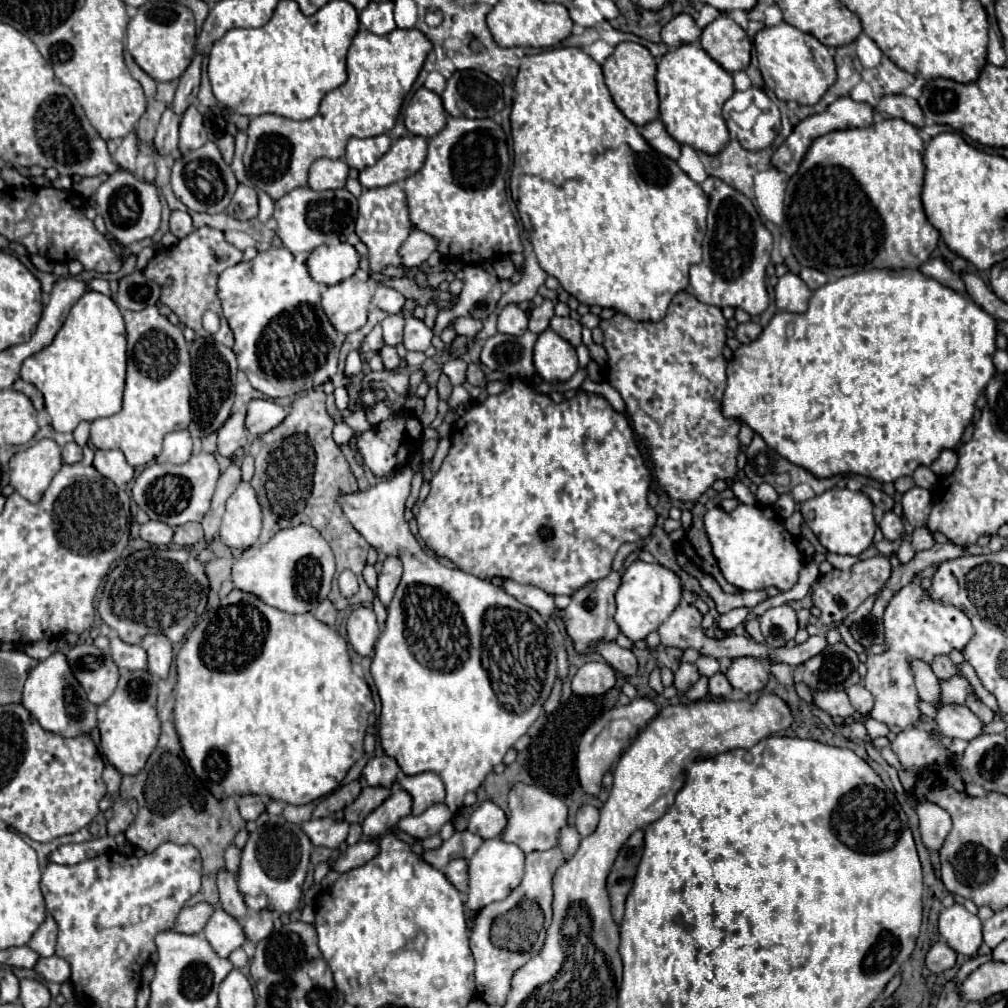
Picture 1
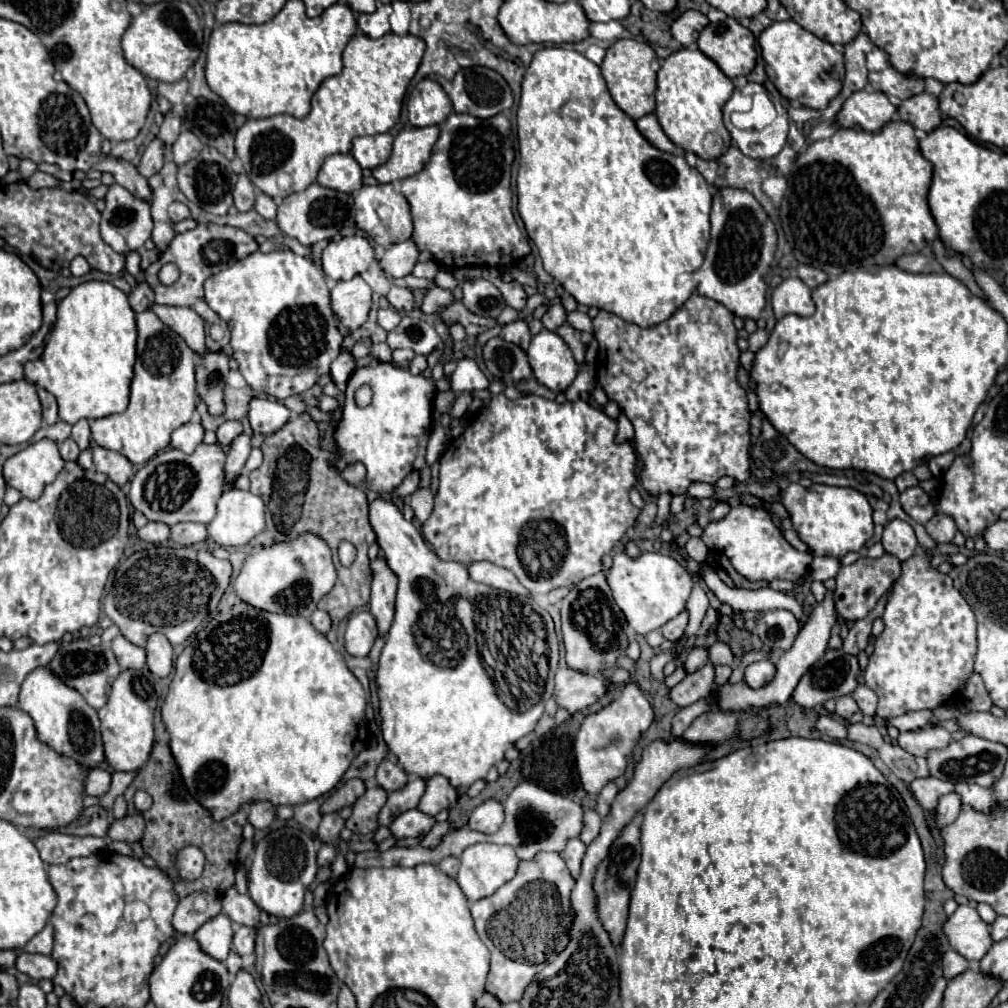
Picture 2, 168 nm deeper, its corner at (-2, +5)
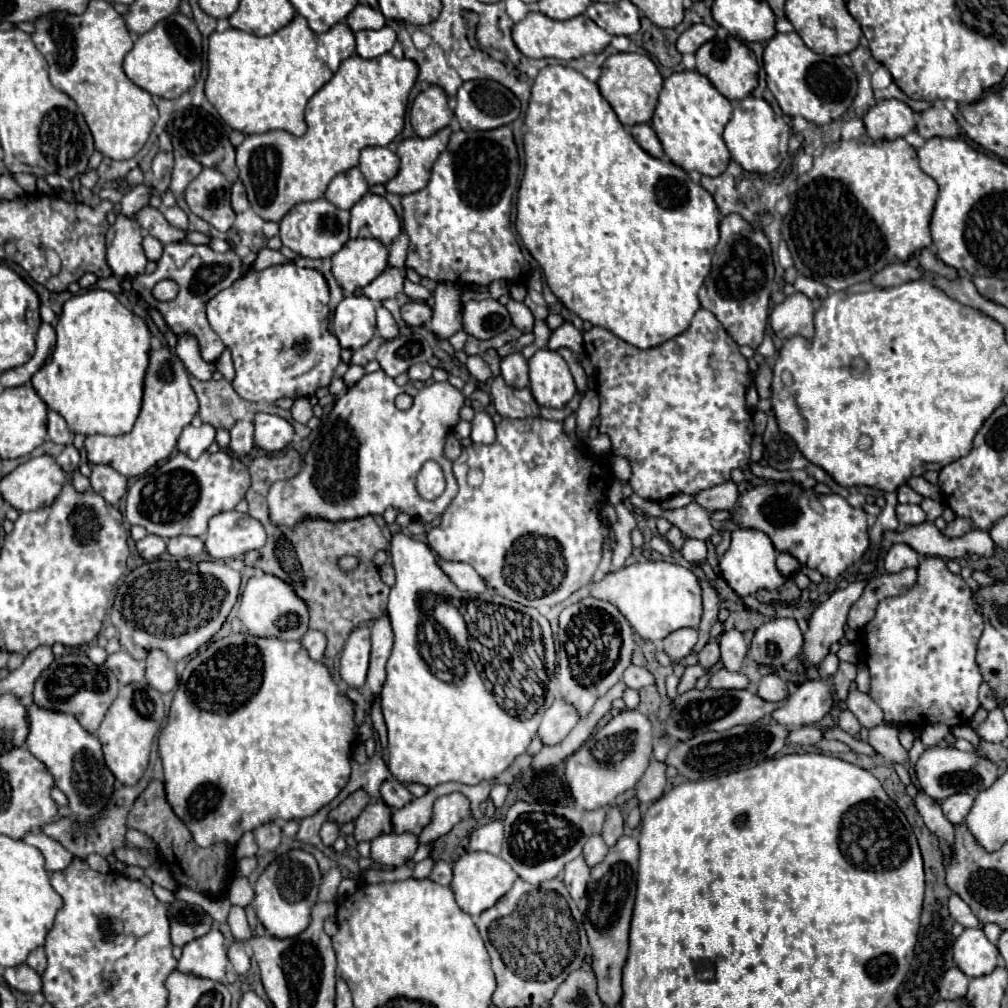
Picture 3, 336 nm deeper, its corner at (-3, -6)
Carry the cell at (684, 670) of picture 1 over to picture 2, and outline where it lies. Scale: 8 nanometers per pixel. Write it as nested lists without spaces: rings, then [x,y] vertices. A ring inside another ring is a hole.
[[[695,647],[695,649],[691,649],[691,653],[689,653],[687,659],[685,659],[685,671],[687,671],[687,673],[695,673],[695,671],[701,669],[705,663],[707,663],[707,649]]]

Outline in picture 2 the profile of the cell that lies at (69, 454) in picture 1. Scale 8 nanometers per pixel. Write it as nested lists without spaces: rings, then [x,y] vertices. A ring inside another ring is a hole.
[[[71,437],[65,439],[63,443],[59,443],[59,451],[61,451],[61,457],[65,461],[75,461],[79,457],[79,453],[81,453],[81,449],[77,447],[77,443]]]

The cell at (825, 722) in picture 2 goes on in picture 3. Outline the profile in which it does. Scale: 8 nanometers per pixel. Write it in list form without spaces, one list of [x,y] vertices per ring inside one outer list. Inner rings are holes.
[[[798,726],[788,732],[788,740],[792,744],[802,744],[802,746],[816,744],[822,740],[822,730],[816,726]]]

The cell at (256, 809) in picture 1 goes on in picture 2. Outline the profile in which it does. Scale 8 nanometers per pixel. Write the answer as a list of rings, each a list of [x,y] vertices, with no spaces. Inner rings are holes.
[[[255,801],[249,805],[249,823],[257,829],[265,829],[275,819],[275,805],[269,801]]]

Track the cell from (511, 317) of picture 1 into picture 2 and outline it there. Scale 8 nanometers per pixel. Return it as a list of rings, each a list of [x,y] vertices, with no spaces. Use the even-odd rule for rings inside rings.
[[[515,319],[515,321],[507,323],[507,325],[503,325],[501,337],[503,337],[505,341],[511,341],[511,343],[521,345],[523,349],[527,349],[527,347],[529,347],[529,341],[531,341],[529,327],[527,327],[527,323],[525,323],[523,319]]]

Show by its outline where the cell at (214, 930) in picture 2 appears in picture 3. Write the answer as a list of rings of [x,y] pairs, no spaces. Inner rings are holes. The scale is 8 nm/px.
[[[210,930],[206,936],[188,942],[182,948],[182,958],[178,960],[180,972],[216,982],[224,982],[226,966],[228,966],[228,956],[224,946],[224,936],[218,930]]]

